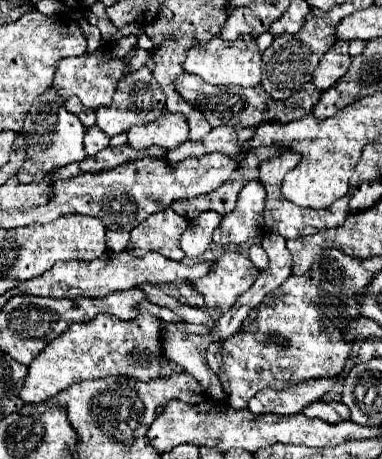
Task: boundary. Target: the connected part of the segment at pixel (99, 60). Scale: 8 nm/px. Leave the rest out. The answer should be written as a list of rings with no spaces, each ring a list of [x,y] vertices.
[[[104,44],[104,48],[96,50],[92,56],[74,56],[74,58],[64,58],[58,62],[56,74],[54,74],[54,90],[68,100],[70,96],[78,96],[80,102],[90,108],[90,110],[98,110],[100,106],[108,106],[112,104],[112,96],[116,90],[118,80],[124,74],[124,60],[116,58],[108,58],[110,52],[110,44]]]

